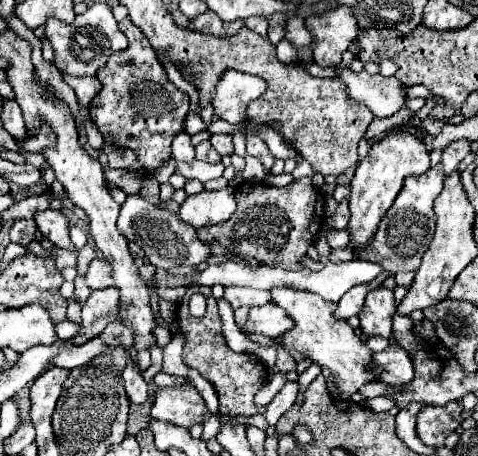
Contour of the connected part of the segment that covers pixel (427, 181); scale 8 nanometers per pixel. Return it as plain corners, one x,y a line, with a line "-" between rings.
440,164
430,168
428,172
424,172
420,176
408,176
404,180
404,186
402,186
400,194
396,196
394,204
390,206
390,210
382,218
370,246
368,248
358,248
354,252
356,258
376,262
376,264
384,266
390,274
416,272
420,268
422,254
426,252
426,248
428,248
428,244
434,236
436,216
432,212
432,202
440,194
442,184
444,184
444,172
442,172

